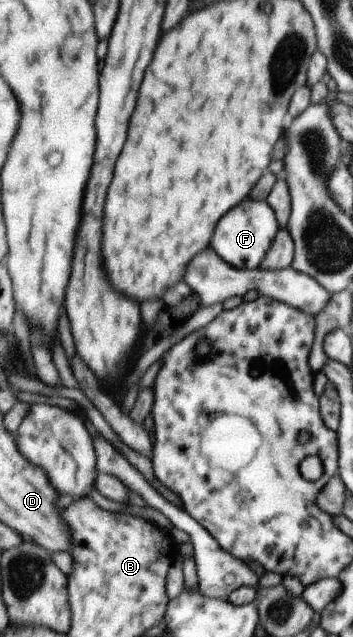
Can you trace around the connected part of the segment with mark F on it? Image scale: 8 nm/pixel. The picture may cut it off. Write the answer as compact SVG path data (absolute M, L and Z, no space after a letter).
M246 200L246 204L238 204L226 220L218 226L218 232L214 234L212 248L230 265L238 269L260 269L266 254L274 244L274 236L277 235L278 221L274 216L274 209L270 203L260 200Z

